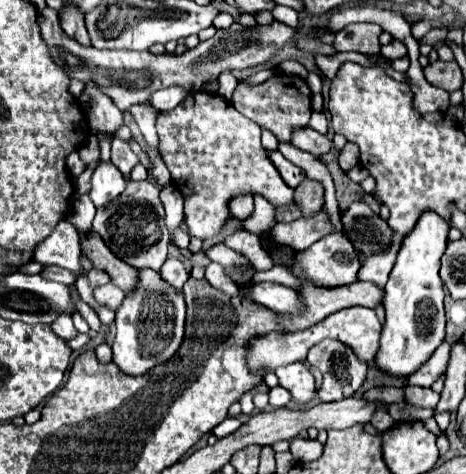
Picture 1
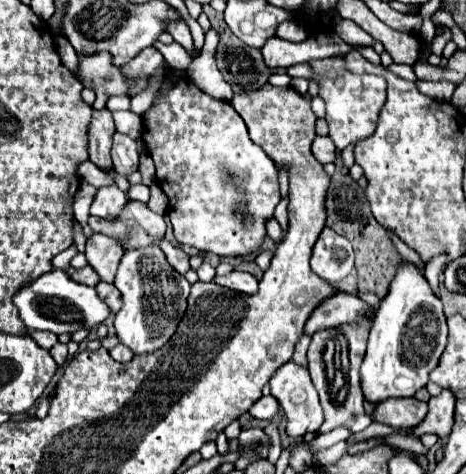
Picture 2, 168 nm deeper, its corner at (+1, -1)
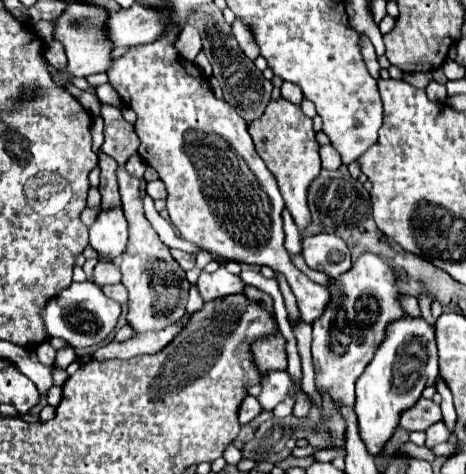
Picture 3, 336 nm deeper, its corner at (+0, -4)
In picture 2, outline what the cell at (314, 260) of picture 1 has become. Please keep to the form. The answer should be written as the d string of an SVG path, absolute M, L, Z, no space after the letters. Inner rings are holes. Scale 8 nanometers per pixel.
M325 227L313 247L311 269L321 279L339 283L353 271L353 259L355 255L351 243L331 227Z

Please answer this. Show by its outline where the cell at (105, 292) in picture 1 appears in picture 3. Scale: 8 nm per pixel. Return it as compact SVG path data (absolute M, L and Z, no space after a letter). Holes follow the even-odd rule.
M122 284L104 286L102 292L104 292L108 298L112 298L112 300L116 300L116 302L120 302L120 304L126 304L126 300L128 300L128 292L126 292L126 288L124 288Z

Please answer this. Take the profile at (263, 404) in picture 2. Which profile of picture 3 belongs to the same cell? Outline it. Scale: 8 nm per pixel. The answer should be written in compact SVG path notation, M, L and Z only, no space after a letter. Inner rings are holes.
M244 396L240 408L238 408L238 422L248 424L252 418L256 418L262 412L258 400L254 396Z

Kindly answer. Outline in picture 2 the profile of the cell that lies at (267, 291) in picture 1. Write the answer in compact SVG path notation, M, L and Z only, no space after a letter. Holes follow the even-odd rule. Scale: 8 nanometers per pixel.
M231 271L229 275L215 277L213 281L217 285L223 285L227 289L233 289L233 291L239 291L239 293L247 293L247 295L257 293L257 285L259 285L259 281L247 271Z

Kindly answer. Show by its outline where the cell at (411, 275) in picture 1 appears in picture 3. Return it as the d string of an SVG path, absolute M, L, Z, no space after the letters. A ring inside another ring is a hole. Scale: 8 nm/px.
M402 318L392 322L386 332L386 340L378 348L374 360L366 366L362 376L356 380L356 416L358 430L366 450L372 456L382 454L386 442L398 428L400 414L412 408L426 386L436 382L438 374L438 348L434 326L426 324L424 318Z

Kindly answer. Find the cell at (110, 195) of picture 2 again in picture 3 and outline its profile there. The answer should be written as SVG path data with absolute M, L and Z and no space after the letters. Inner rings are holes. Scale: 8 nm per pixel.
M120 208L102 210L96 222L90 226L90 246L100 258L116 260L128 242L128 224Z

